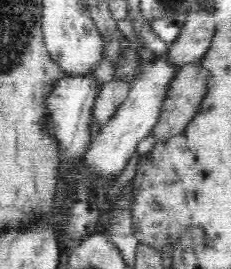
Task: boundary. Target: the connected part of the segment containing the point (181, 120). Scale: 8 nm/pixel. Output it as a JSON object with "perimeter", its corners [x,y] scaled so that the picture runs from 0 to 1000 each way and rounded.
{"perimeter":[[[870,219],[771,257],[658,483],[680,524],[723,524],[788,502],[797,476],[861,416],[870,375],[896,349],[905,290],[913,268],[870,249]]]}

